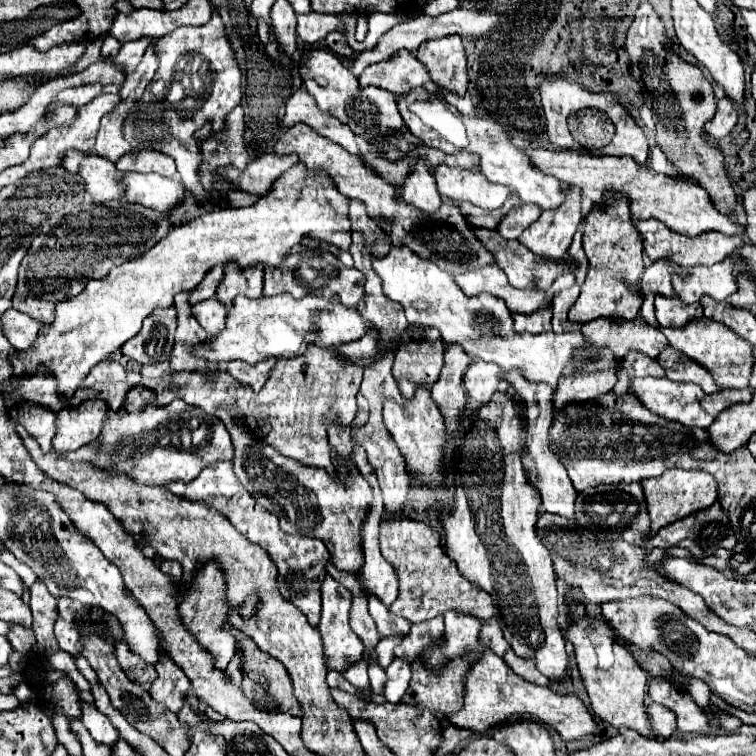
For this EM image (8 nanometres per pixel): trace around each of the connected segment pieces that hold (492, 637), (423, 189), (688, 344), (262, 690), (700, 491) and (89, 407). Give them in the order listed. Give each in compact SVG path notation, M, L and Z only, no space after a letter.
M492 616L490 620L484 620L484 622L482 622L480 642L482 642L486 648L490 648L494 654L498 654L498 656L504 656L504 654L506 654L506 650L508 650L510 646L508 646L508 642L506 642L504 636L502 636L498 616Z
M418 166L418 170L414 170L410 178L406 178L406 186L402 188L402 198L406 204L414 206L424 214L434 214L442 204L436 180L432 178L430 170L426 170L426 166Z
M702 318L702 322L694 322L694 326L686 326L686 330L664 328L662 332L672 348L680 350L684 356L704 366L712 374L718 388L746 388L748 386L750 364L754 364L752 346L742 342L742 338L738 338L736 334L730 334L730 330L726 330L722 324Z
M230 632L234 634L236 638L236 646L242 648L242 668L244 668L244 678L252 680L250 684L254 688L248 688L246 694L248 694L248 700L258 706L258 708L266 708L266 710L272 710L272 712L288 712L292 716L302 716L302 710L298 708L298 700L294 698L294 692L292 692L292 682L290 682L290 676L288 676L288 670L284 668L284 664L276 658L272 658L270 654L258 650L258 646L254 646L254 642L242 634L242 632Z
M668 470L664 472L664 476L658 478L648 478L642 482L642 490L644 490L644 500L648 506L648 514L650 514L650 534L654 536L660 528L686 518L698 510L706 510L716 502L716 482L710 478L710 474L700 472L700 470Z
M86 400L76 408L68 406L68 408L60 410L56 416L56 436L54 436L52 448L56 452L72 452L72 450L78 450L80 446L90 444L92 440L98 438L106 412L108 412L108 406L102 400Z

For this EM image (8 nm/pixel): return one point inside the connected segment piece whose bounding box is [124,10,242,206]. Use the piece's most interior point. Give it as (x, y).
(197, 82)

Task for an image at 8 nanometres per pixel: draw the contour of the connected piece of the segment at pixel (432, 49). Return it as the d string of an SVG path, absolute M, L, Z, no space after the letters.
M444 36L438 40L424 42L416 58L426 66L430 78L444 92L454 92L458 96L466 94L466 54L460 36Z

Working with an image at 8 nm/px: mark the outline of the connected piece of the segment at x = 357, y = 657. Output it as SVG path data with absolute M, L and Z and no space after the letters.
M326 576L324 582L322 582L322 618L320 618L318 630L320 630L320 636L322 636L324 658L326 658L328 670L344 672L350 664L362 660L364 644L350 628L350 622L348 622L350 606L352 606L352 594L340 582L336 582L332 576Z

